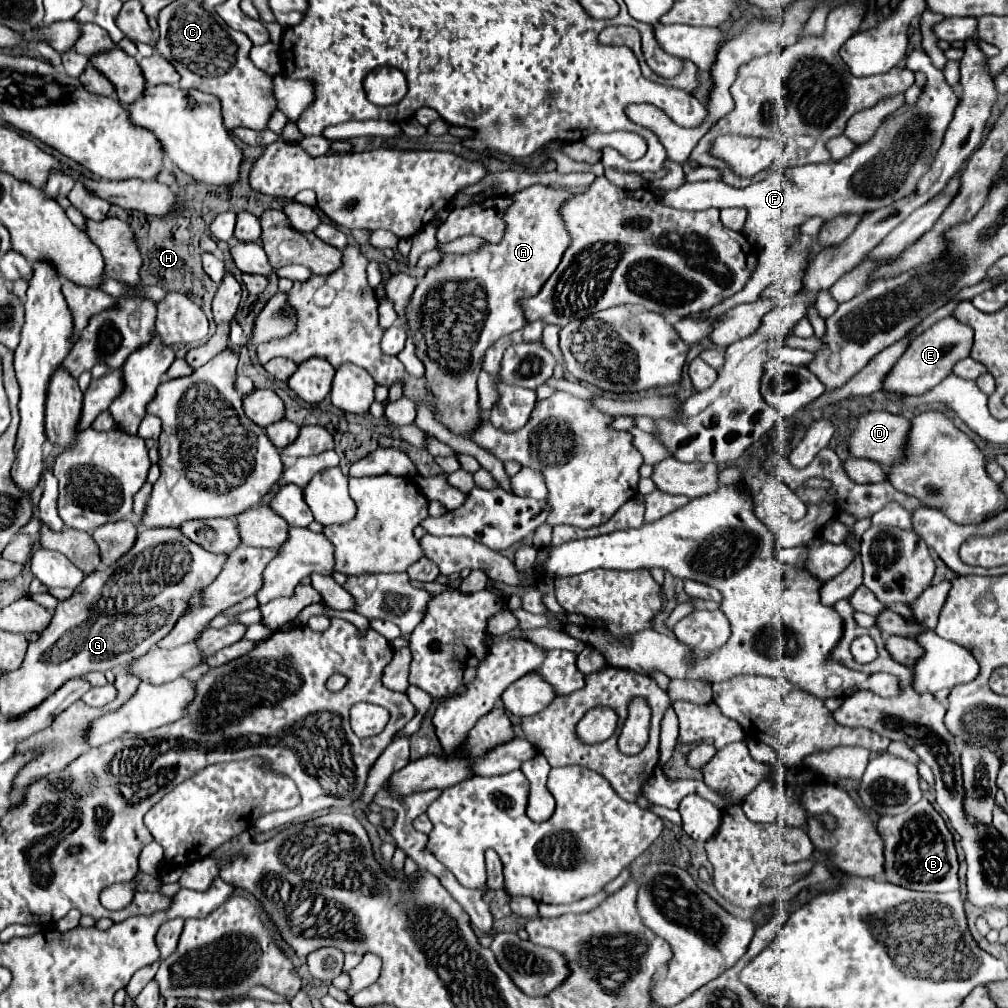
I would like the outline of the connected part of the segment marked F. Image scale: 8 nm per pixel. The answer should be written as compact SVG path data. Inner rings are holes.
M909 51L907 67L911 71L923 71L927 75L927 83L923 85L917 103L909 107L909 113L907 105L903 105L899 111L883 119L873 139L857 145L849 157L835 163L829 161L781 169L781 153L778 153L778 158L769 169L755 174L763 173L765 177L745 189L735 189L721 181L703 181L687 183L675 191L653 191L653 195L663 205L681 211L743 207L747 209L747 221L743 227L743 235L747 239L753 239L753 231L757 229L795 231L811 217L819 217L823 223L829 223L831 219L843 215L863 217L871 211L877 211L879 207L887 207L911 195L919 179L929 171L929 159L933 159L935 151L941 147L943 135L953 119L953 111L959 99L955 91L947 85L943 73L931 65L931 59L925 51Z

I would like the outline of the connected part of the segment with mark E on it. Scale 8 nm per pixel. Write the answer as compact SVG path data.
M945 317L933 323L929 329L925 329L911 341L909 349L893 365L891 373L883 379L883 391L899 395L923 395L951 373L955 361L969 357L971 345L973 345L973 331L967 325L961 325L955 317Z

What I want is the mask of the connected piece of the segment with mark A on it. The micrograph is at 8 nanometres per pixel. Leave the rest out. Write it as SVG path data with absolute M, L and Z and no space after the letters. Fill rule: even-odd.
M531 185L527 189L517 191L513 195L511 207L507 207L503 215L505 221L503 239L495 245L487 243L485 247L469 255L455 253L443 255L441 265L425 273L425 277L421 279L409 301L407 319L415 339L417 357L423 361L427 369L425 377L435 397L435 419L455 435L469 439L485 421L483 409L479 407L479 395L475 385L479 371L483 367L483 355L499 337L509 335L525 325L523 311L517 305L519 297L535 295L549 279L549 275L555 271L563 253L567 251L571 235L565 229L563 217L559 215L559 207L563 207L563 203L571 199L571 195L573 195L571 191L553 189L547 185Z

